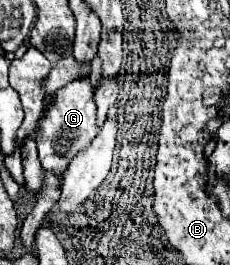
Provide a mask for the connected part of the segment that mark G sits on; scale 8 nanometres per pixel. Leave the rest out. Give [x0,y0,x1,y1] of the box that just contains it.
[37,81,99,177]

